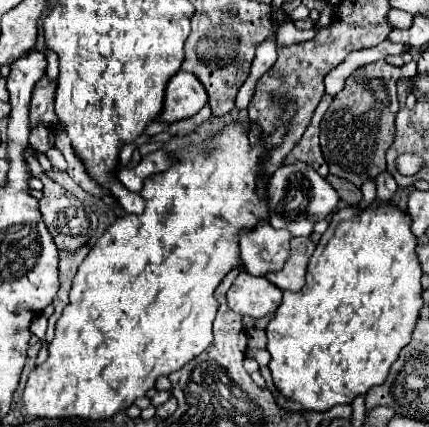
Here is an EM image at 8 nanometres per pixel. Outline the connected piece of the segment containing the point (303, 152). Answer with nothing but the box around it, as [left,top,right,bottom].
[286,95,332,177]

